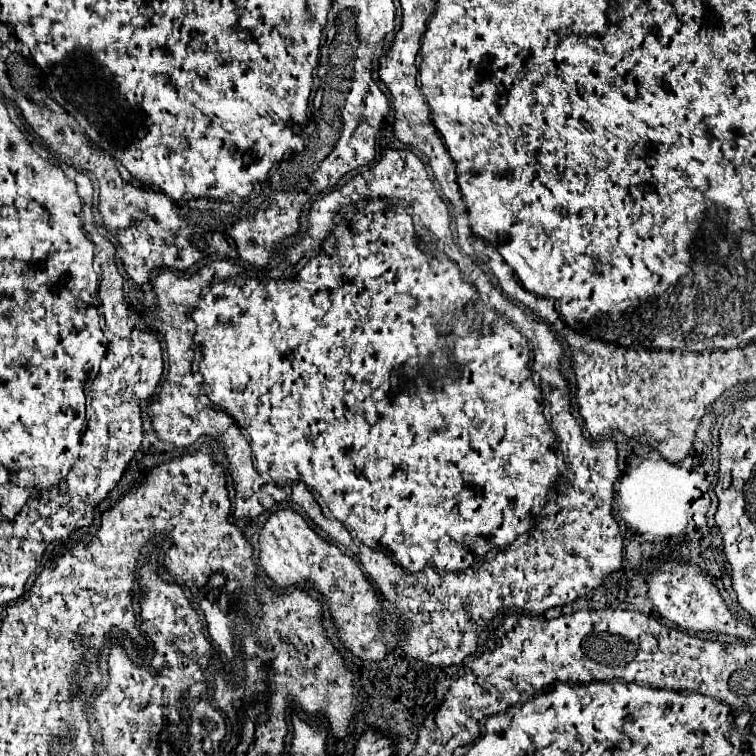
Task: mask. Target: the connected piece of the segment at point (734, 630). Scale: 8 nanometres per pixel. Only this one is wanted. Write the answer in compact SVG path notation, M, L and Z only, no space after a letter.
M666 561L656 571L648 573L648 597L660 617L676 623L688 633L698 631L714 631L714 633L726 633L734 637L748 639L748 625L742 625L734 619L734 615L728 611L724 599L720 597L716 585L712 583L712 577L692 563L674 563Z

